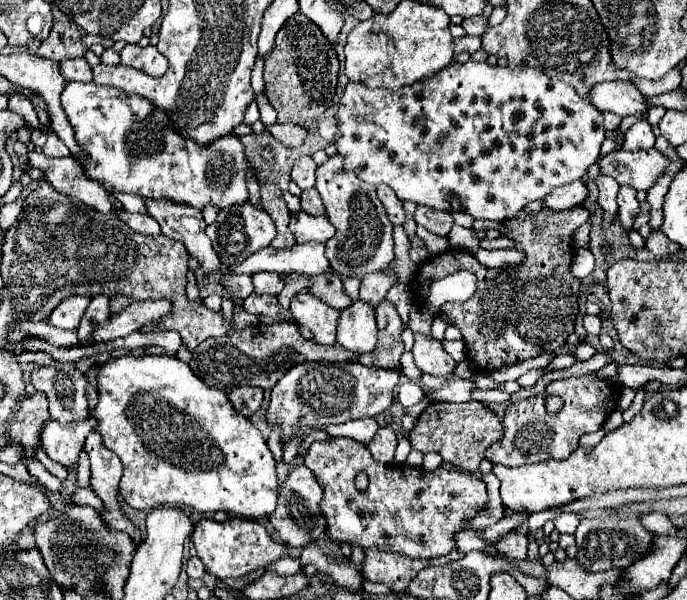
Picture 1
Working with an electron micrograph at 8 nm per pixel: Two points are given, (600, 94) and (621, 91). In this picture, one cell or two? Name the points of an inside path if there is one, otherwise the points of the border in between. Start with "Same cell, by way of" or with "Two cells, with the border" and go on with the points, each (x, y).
Same cell, by way of (611, 91)

